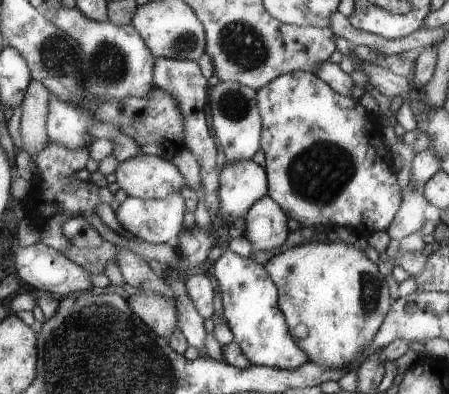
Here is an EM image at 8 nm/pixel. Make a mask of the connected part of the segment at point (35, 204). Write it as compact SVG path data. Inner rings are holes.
M48 138L46 148L38 150L38 154L32 156L32 161L38 171L32 178L33 184L29 188L26 209L28 215L38 222L41 243L64 254L66 258L70 258L72 262L93 275L104 274L105 266L109 262L118 264L116 260L120 260L120 250L108 241L104 241L101 246L96 248L80 248L75 246L73 242L69 242L62 232L62 224L68 218L82 216L83 219L86 219L89 217L86 214L92 214L94 206L98 204L98 192L92 186L92 182L82 181L75 176L76 171L88 167L86 162L90 157L89 148L76 150L76 148L68 148L67 145Z

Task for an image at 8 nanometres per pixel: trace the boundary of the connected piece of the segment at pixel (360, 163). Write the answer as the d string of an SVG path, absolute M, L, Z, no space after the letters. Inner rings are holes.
M286 73L257 92L263 117L267 195L279 203L287 217L297 220L302 227L344 226L360 235L388 230L400 208L402 194L392 170L392 154L380 136L380 117L372 120L372 112L366 112L358 99L342 96L316 73Z

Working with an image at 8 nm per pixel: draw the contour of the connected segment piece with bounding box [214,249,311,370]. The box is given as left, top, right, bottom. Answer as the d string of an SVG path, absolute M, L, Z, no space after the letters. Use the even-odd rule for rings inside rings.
M226 249L214 264L214 276L216 276L216 282L218 282L218 288L220 288L220 294L222 295L220 298L222 298L223 304L223 317L233 334L233 340L240 345L253 365L280 370L294 370L311 360L290 334L287 319L279 307L278 286L272 280L271 274L267 272L265 265L250 258L240 257L240 255Z

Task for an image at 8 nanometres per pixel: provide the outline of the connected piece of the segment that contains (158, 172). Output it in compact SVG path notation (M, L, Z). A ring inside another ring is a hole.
M144 153L120 162L115 174L118 186L128 197L141 199L166 198L187 184L172 161Z

